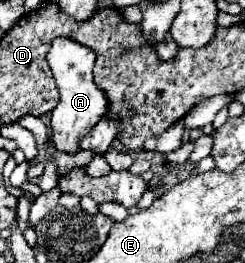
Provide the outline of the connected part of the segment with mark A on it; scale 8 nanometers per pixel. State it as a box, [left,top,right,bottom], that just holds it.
[48,39,106,153]

